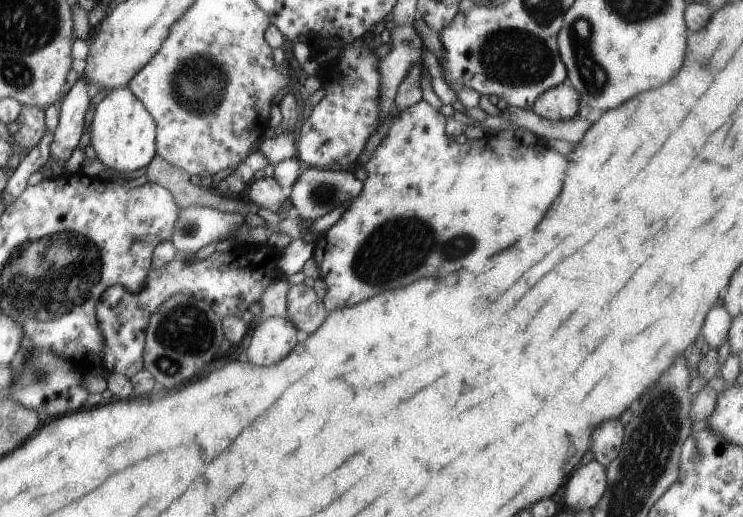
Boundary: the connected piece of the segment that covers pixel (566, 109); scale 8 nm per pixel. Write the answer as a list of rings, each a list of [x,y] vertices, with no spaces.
[[[566,79],[561,85],[543,92],[532,105],[532,110],[551,121],[565,121],[578,117],[580,95]]]

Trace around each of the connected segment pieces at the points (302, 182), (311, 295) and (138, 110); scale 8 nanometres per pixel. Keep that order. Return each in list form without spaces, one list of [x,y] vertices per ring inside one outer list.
[[[308,167],[293,184],[289,200],[293,214],[300,216],[303,220],[316,220],[338,205],[348,205],[360,194],[364,181],[358,180],[355,174],[344,172],[344,170],[324,170],[316,167]]]
[[[302,283],[289,286],[286,317],[298,330],[312,334],[320,328],[327,314],[323,300],[316,295],[313,288],[307,288]]]
[[[127,86],[112,89],[98,104],[91,122],[91,144],[97,157],[112,168],[113,174],[141,173],[157,154],[157,124],[145,104]]]

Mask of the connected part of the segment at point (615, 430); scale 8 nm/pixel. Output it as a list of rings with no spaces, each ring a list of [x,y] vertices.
[[[608,420],[594,430],[592,436],[592,454],[594,458],[607,467],[618,456],[623,445],[624,426],[620,420]]]

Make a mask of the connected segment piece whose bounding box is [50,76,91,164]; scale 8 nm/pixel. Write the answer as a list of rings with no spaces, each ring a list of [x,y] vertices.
[[[79,76],[63,98],[58,127],[50,144],[51,155],[60,159],[61,164],[69,159],[85,130],[84,120],[91,99],[89,90],[87,78]]]

